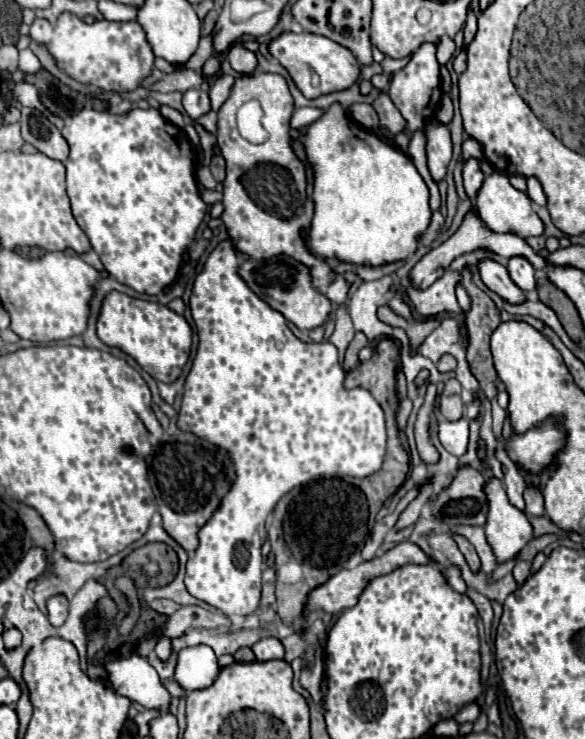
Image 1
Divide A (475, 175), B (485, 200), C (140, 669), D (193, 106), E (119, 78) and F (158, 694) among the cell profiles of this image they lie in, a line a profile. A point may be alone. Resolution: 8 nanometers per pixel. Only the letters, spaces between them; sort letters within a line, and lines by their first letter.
A
B
C F
D
E

